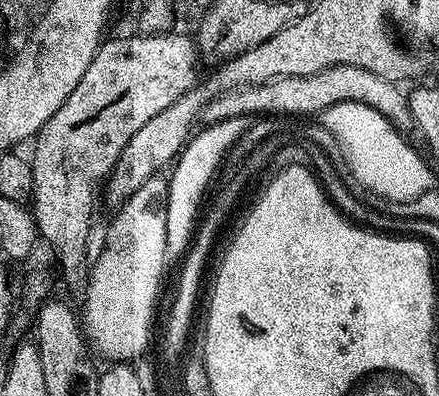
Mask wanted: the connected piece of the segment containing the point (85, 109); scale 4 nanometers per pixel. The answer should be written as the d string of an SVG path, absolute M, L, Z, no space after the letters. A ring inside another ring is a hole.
M135 34L125 39L108 37L101 42L90 69L78 81L78 89L62 101L62 109L46 121L34 139L36 148L30 154L34 177L30 210L39 238L56 250L68 283L85 282L96 194L101 194L101 181L107 180L114 169L122 149L126 149L126 141L198 82L196 66L202 55L191 34Z

